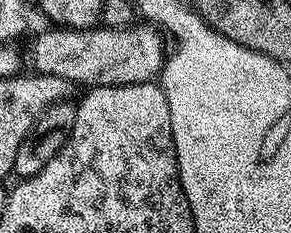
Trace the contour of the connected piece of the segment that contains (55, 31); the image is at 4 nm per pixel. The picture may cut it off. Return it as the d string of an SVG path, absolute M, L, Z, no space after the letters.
M134 22L120 28L50 26L47 32L40 33L34 40L33 71L44 76L57 76L71 85L86 84L87 89L148 84L159 79L168 55L168 47L161 34L149 22Z

